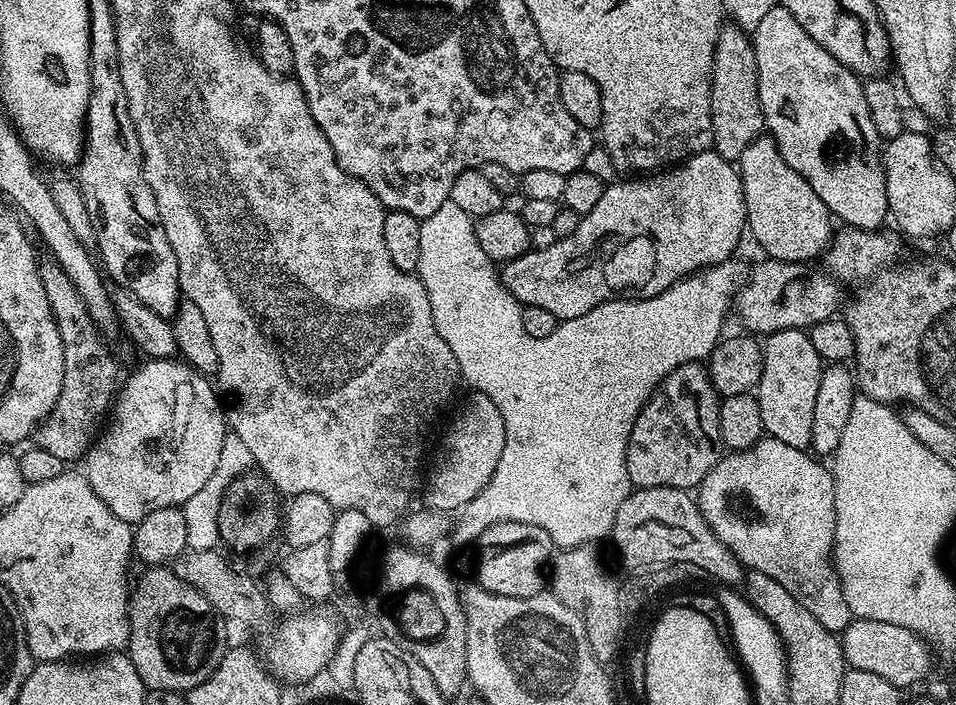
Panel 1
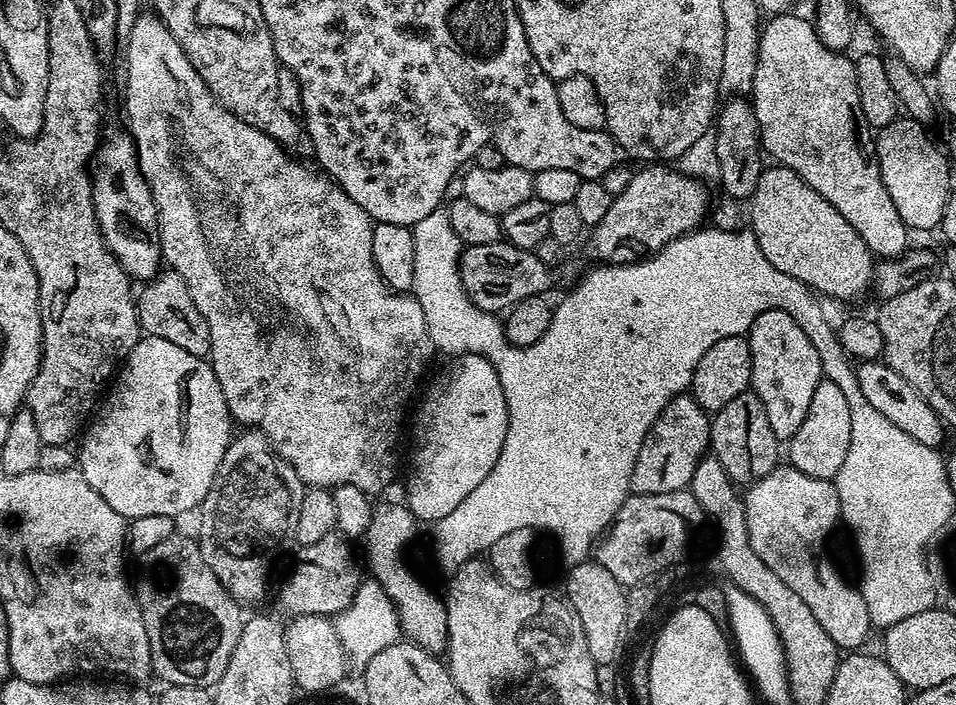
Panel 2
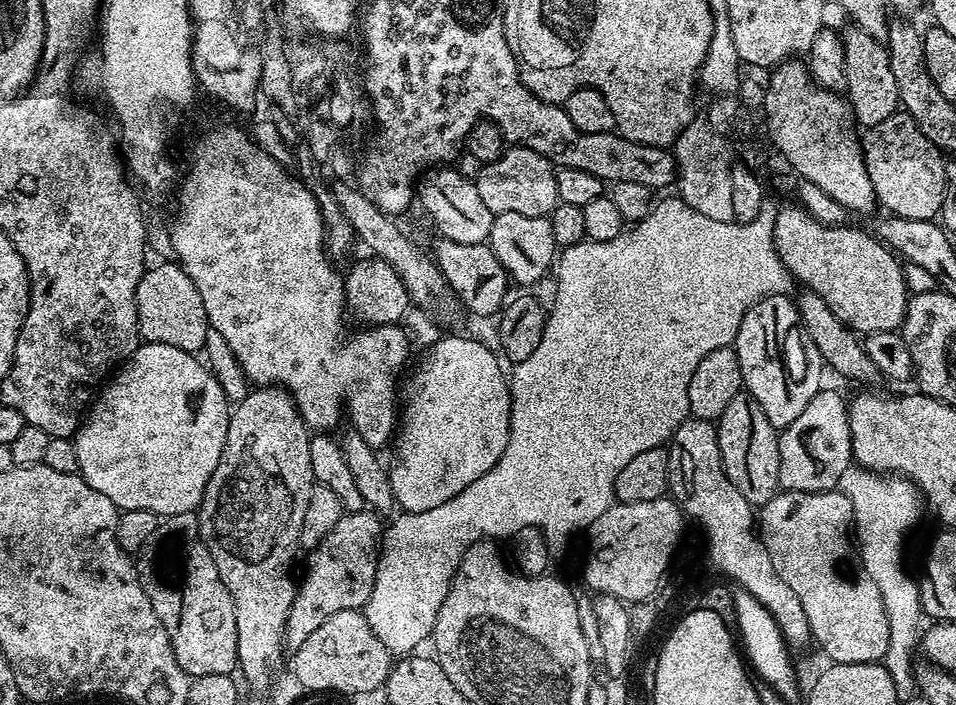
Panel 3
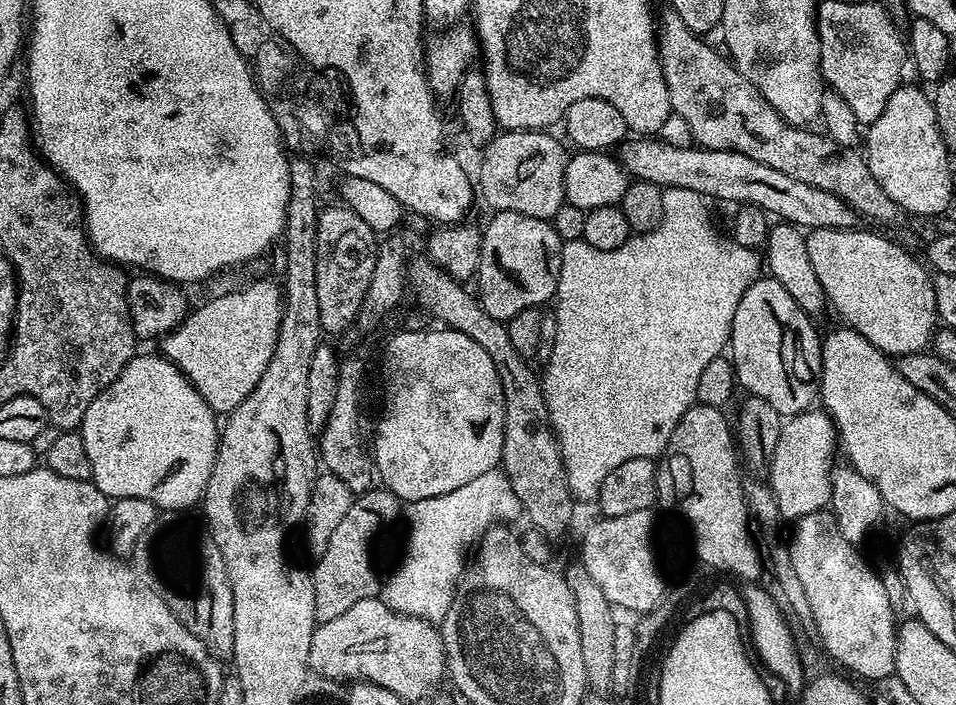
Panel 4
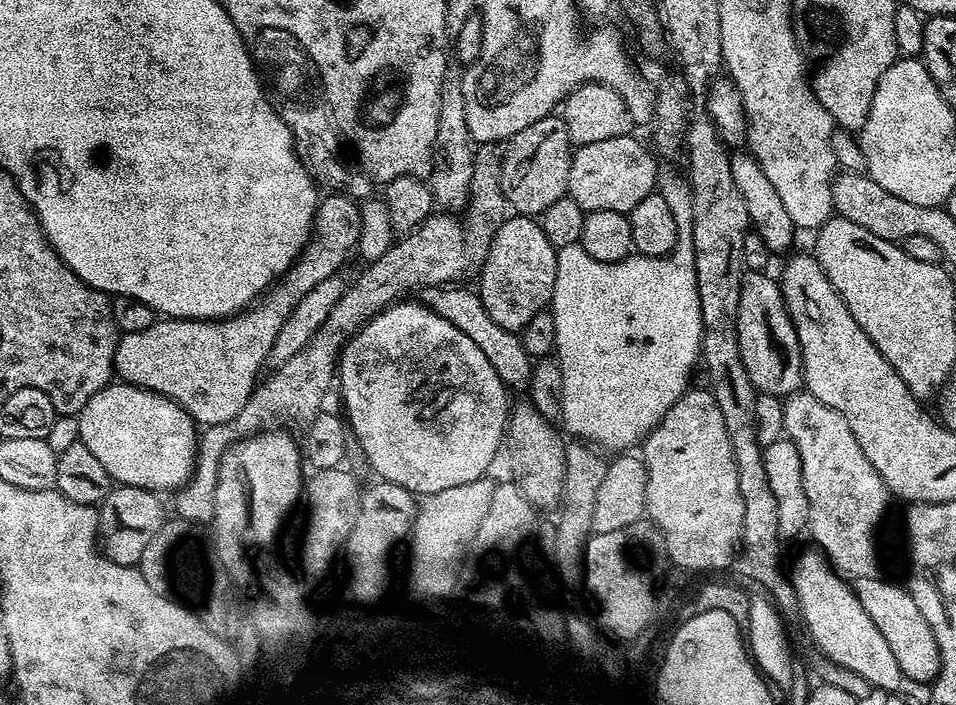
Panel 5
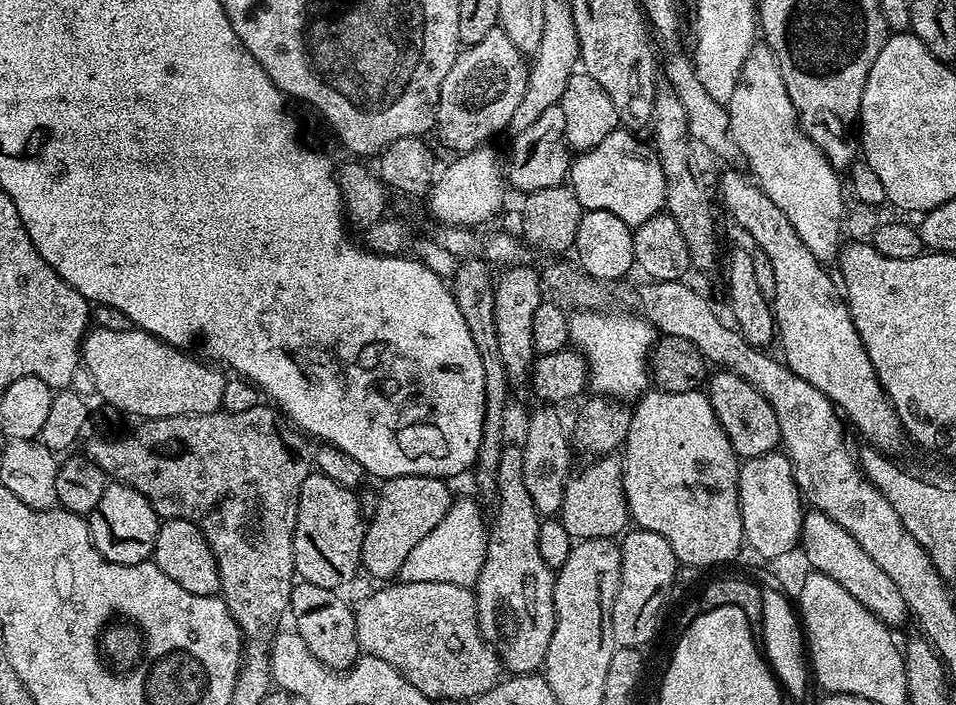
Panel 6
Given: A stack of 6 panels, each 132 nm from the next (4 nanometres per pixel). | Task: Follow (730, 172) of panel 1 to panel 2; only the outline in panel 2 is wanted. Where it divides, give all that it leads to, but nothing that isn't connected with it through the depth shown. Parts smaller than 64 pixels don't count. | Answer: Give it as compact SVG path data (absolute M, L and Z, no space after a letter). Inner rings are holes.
M660 162L641 168L644 168L641 172L633 171L630 186L626 186L622 194L612 197L606 218L602 218L591 231L593 234L590 246L593 254L598 258L597 261L606 264L635 264L638 260L662 251L667 244L674 242L680 236L697 231L709 219L710 203L708 204L708 192L704 189L707 187L701 181L694 180L679 170L671 172L668 169L671 167ZM499 240L494 243L486 243L482 246L467 245L460 256L460 277L462 278L463 288L467 296L471 298L479 309L487 312L503 313L505 310L517 304L522 298L545 295L547 289L552 284L551 267L544 264L536 256L535 251L514 247L505 240Z

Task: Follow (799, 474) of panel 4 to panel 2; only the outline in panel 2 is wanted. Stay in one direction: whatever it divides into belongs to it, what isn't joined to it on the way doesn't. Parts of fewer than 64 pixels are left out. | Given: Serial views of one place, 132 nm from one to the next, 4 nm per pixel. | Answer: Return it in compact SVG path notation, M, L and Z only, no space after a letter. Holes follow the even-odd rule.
M822 378L814 390L814 398L810 398L810 410L806 410L806 418L802 426L798 426L798 434L787 441L786 460L791 467L802 470L802 474L810 474L810 478L835 481L838 470L842 470L842 462L846 462L846 450L850 450L850 406L842 389L835 382Z

